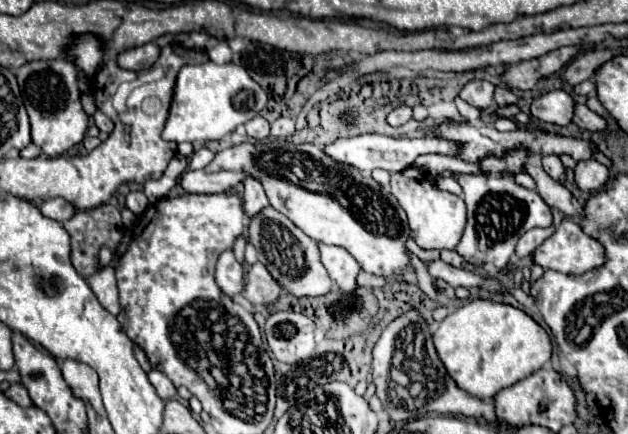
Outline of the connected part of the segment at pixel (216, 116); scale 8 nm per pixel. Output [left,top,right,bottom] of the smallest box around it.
[163,61,265,143]

